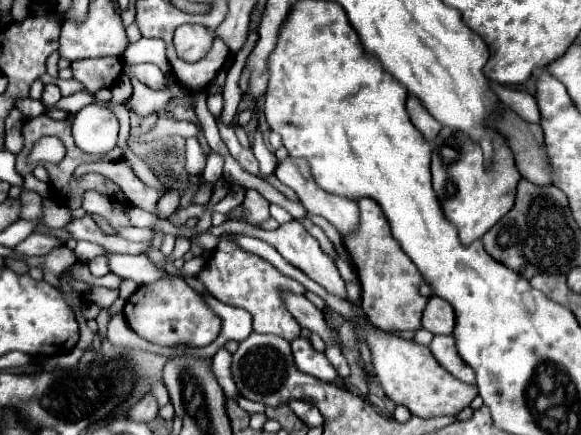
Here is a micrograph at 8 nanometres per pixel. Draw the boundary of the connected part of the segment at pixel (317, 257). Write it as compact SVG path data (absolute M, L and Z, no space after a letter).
M227 220L220 226L211 226L208 232L215 236L221 236L225 232L230 232L243 233L243 235L251 235L251 237L259 237L259 239L271 243L271 245L283 255L283 259L287 259L291 265L299 267L299 269L301 269L303 273L307 273L315 283L319 283L321 287L325 287L331 295L349 301L349 299L347 299L347 291L345 291L345 281L341 279L341 275L339 275L339 271L337 271L333 259L331 259L329 255L323 253L323 249L319 247L319 241L317 241L315 237L311 237L311 235L303 229L303 225L301 225L299 221L285 223L285 225L277 227L275 231L265 231L265 229L255 229L255 227L251 227L251 225L243 223L243 221Z

